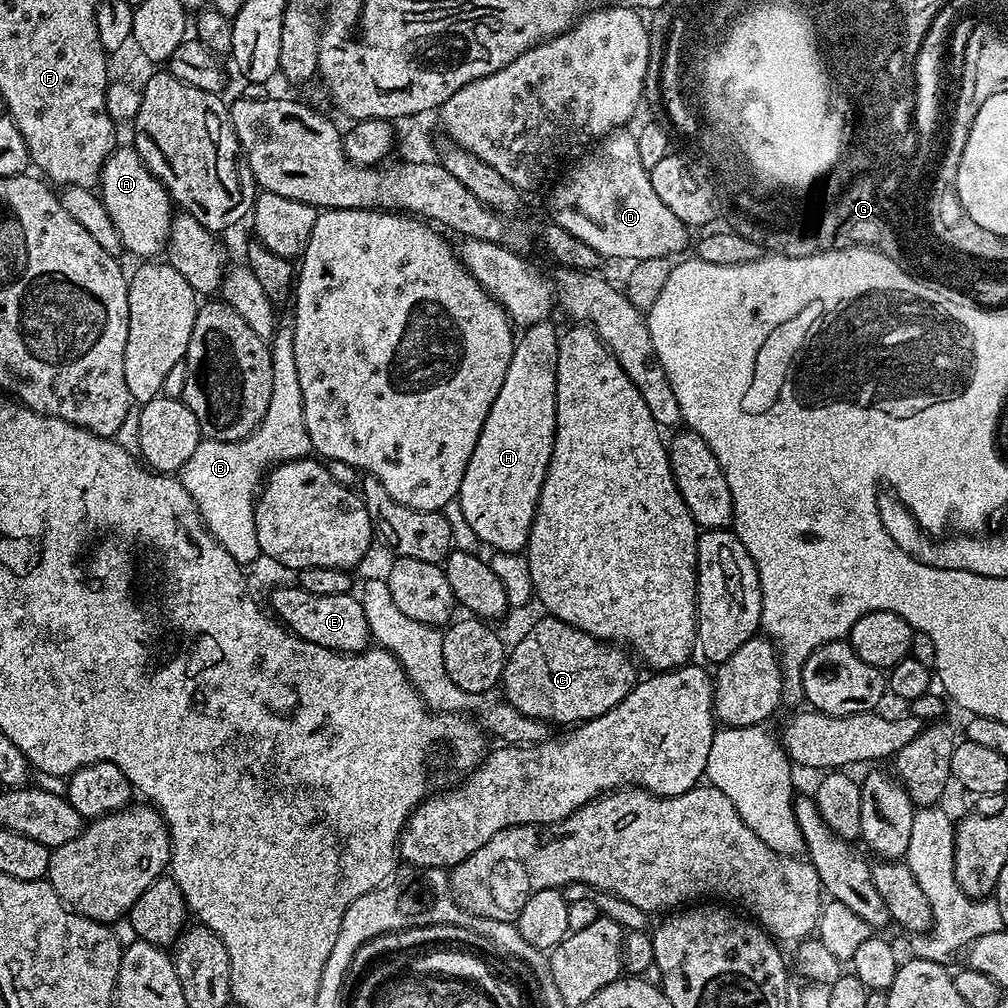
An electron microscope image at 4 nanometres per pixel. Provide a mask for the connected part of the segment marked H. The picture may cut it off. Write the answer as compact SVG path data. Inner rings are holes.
M547 319L532 324L515 337L510 366L506 366L506 378L502 382L502 390L498 390L498 398L494 398L490 414L486 414L482 434L478 434L478 446L474 446L474 454L470 454L470 462L462 478L458 502L462 506L462 514L466 514L466 522L470 522L474 534L478 534L481 545L489 544L500 552L523 553L527 549L530 526L536 517L542 482L546 478L554 446L560 336L552 323L551 319Z

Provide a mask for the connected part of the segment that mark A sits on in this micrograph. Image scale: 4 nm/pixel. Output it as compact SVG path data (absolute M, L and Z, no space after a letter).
M117 147L103 166L98 185L100 197L119 232L121 247L140 258L154 258L167 247L174 205L168 191L141 162L133 147Z

